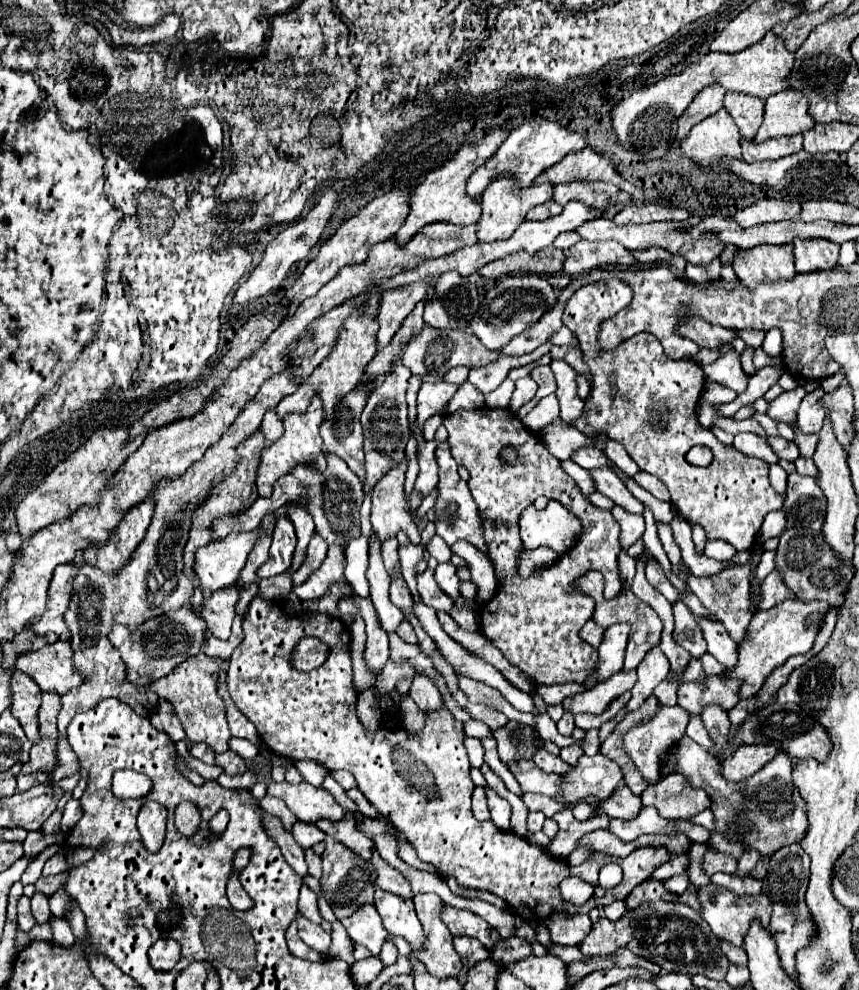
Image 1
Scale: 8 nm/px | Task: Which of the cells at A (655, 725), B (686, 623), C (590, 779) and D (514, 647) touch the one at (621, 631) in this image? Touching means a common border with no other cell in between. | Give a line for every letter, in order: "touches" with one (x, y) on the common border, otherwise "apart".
A: apart
B: apart
C: apart
D: touches (595, 667)

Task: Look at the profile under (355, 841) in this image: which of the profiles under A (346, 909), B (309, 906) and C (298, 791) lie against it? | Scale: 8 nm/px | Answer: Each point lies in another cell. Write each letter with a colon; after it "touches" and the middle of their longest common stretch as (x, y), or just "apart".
A: touches (346, 847)
B: apart
C: touches (331, 820)

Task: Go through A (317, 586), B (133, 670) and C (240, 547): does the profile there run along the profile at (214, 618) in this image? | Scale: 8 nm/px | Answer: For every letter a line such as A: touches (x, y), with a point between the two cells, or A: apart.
A: apart
B: touches (205, 623)
C: touches (217, 590)

